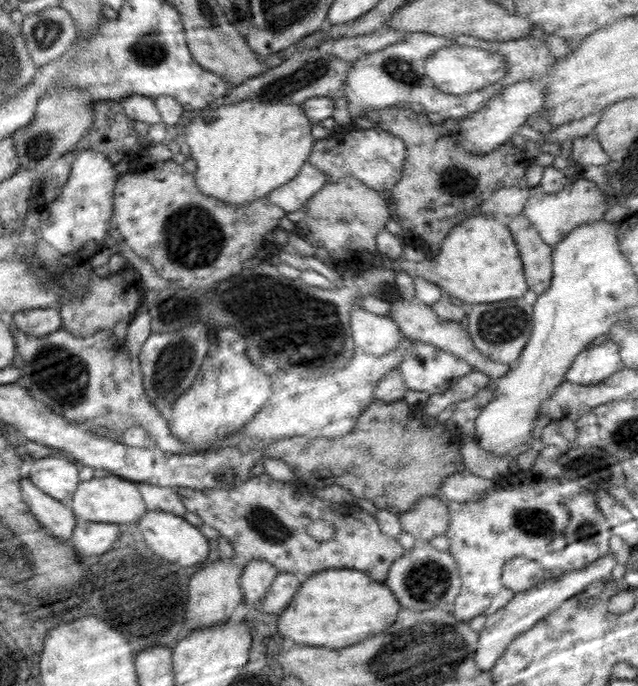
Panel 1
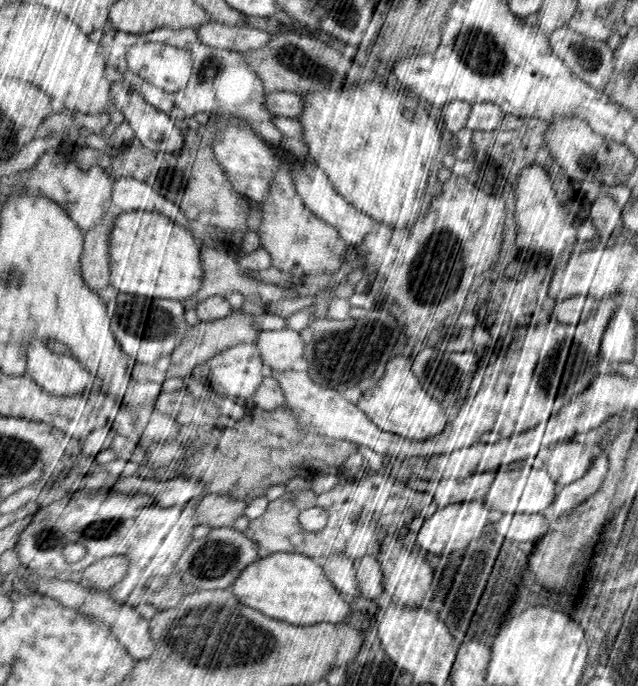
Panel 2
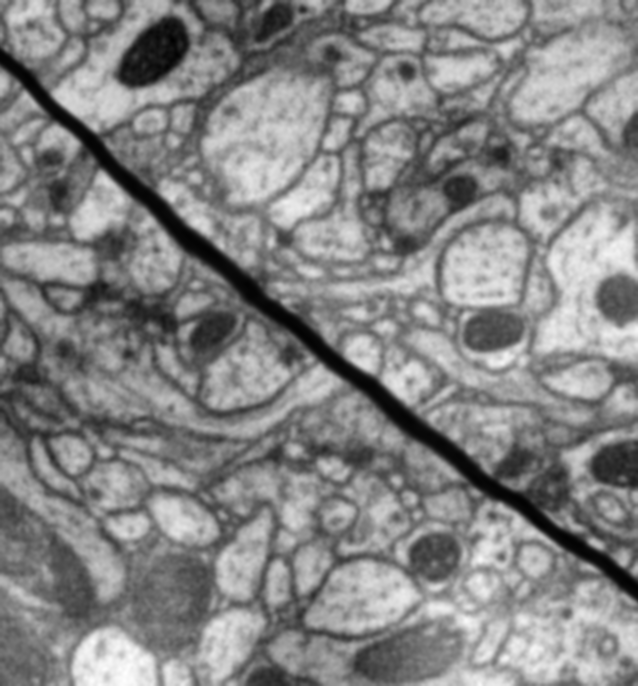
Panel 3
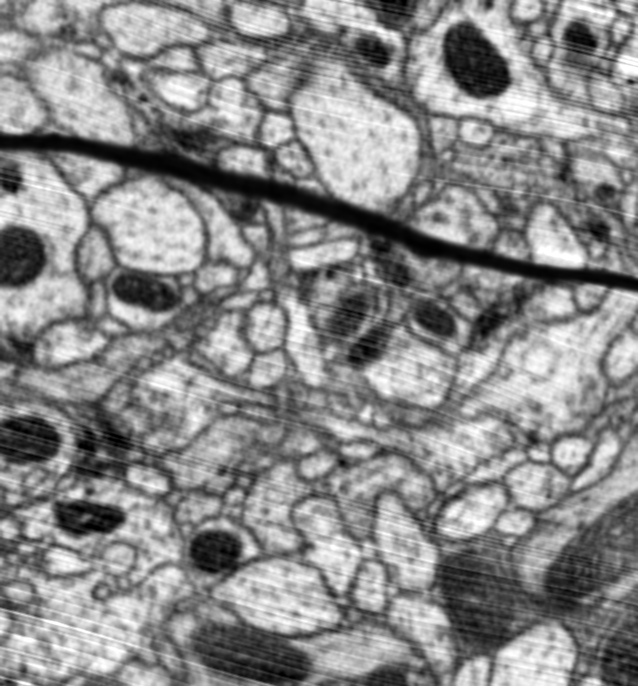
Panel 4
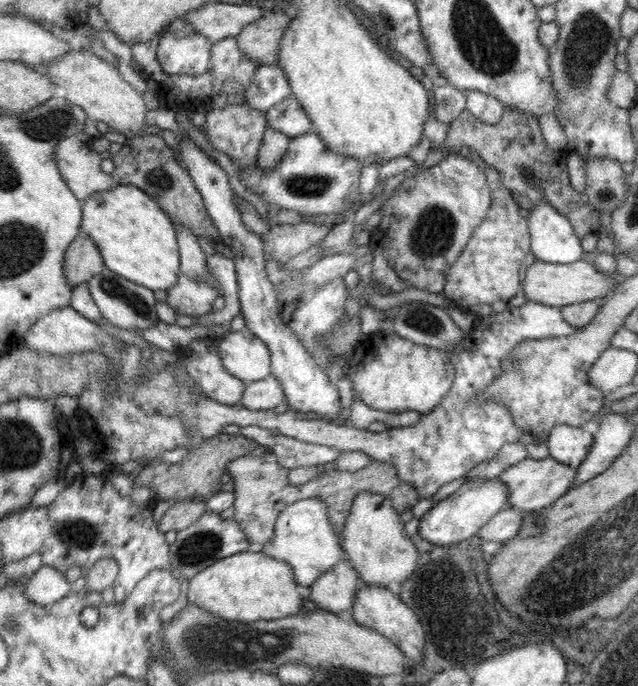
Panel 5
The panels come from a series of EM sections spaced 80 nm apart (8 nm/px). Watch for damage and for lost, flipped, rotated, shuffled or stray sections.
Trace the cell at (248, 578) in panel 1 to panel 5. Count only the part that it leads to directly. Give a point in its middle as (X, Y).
(333, 592)

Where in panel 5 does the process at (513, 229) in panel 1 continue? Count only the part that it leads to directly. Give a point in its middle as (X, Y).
(83, 259)

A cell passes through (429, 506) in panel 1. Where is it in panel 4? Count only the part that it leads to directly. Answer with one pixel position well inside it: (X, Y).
(195, 507)

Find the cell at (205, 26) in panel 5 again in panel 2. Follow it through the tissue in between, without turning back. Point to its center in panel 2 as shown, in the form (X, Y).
(242, 38)

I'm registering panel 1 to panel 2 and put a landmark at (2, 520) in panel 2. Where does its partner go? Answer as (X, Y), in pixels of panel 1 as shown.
(636, 507)

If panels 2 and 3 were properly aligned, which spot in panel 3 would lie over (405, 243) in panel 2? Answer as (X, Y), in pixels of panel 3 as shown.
(226, 240)

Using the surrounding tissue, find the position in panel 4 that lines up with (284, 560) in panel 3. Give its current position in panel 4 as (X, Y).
(370, 558)

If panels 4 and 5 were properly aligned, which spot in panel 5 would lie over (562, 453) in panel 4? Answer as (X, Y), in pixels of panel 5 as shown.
(561, 448)

